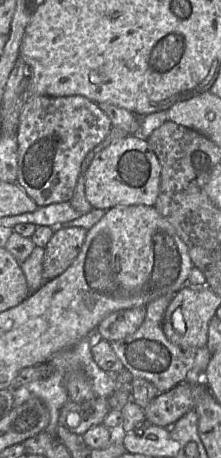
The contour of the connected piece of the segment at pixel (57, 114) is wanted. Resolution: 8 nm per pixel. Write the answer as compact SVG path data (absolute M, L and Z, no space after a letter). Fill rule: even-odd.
M26 93L17 129L16 183L39 207L70 202L85 157L111 128L111 120L99 105L82 95L53 97Z

